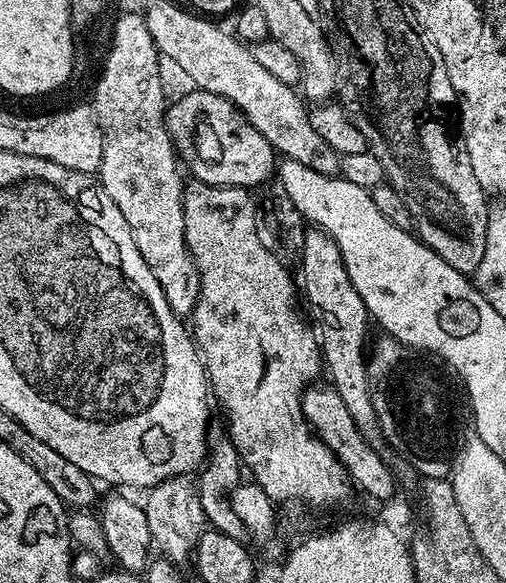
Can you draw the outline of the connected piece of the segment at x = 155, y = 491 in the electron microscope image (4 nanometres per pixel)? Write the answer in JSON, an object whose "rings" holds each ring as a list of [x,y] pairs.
{"rings":[[[187,477],[166,479],[150,488],[146,495],[147,503],[142,504],[142,509],[145,517],[149,517],[149,533],[158,554],[176,565],[190,564],[200,535],[209,527],[196,484]]]}

